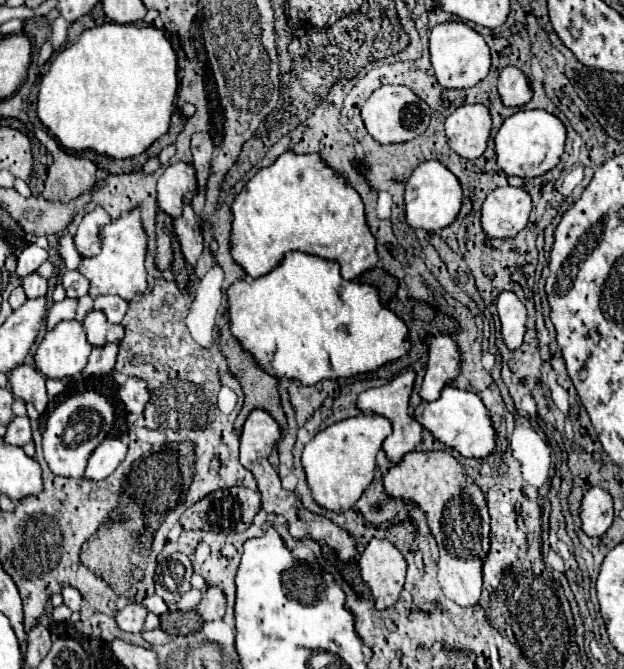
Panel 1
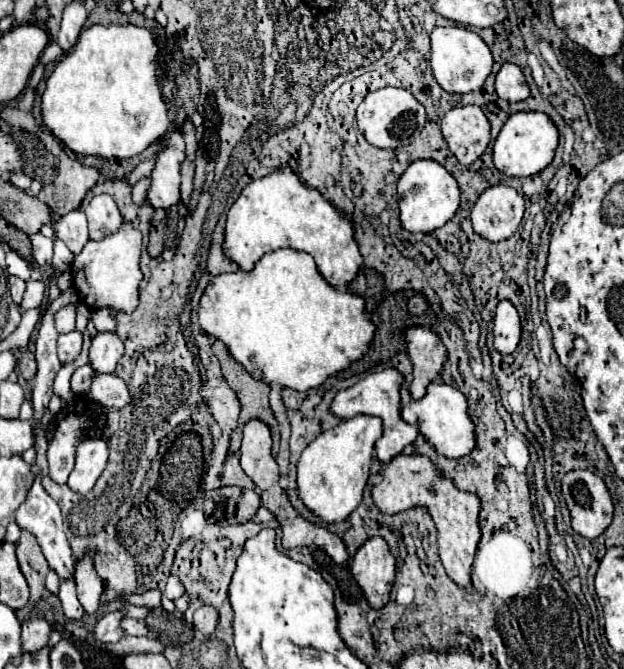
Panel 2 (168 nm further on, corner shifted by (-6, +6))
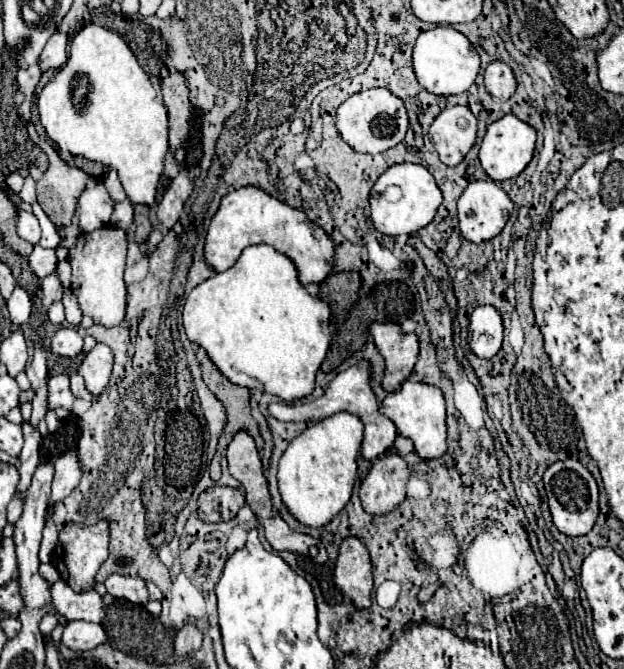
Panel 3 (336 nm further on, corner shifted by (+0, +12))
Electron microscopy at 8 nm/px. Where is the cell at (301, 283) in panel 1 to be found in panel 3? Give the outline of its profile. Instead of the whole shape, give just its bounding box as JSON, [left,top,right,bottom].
[183,244,331,402]

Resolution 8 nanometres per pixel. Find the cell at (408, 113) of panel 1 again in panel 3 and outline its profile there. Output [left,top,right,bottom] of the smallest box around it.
[335,88,409,154]

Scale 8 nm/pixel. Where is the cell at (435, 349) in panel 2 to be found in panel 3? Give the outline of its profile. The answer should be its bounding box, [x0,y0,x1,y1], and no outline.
[369,322,419,392]

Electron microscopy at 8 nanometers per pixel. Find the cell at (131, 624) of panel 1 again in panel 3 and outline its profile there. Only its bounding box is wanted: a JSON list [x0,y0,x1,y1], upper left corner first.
[61,622,105,650]

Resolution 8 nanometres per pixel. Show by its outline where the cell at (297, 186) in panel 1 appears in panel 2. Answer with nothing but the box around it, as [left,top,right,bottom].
[223,164,363,288]

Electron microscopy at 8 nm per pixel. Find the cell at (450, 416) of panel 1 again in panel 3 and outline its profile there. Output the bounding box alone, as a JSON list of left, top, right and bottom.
[379,380,447,460]

